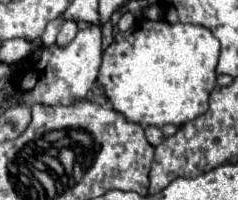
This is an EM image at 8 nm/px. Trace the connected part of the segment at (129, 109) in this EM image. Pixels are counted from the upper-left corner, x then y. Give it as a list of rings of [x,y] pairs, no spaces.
[[[139,20],[127,32],[117,32],[115,42],[103,52],[103,64],[99,70],[99,84],[103,86],[113,108],[127,120],[141,126],[183,126],[189,120],[207,112],[209,94],[217,84],[217,60],[221,44],[213,32],[197,24],[169,24],[167,20]]]

